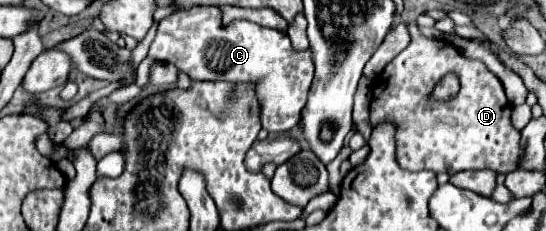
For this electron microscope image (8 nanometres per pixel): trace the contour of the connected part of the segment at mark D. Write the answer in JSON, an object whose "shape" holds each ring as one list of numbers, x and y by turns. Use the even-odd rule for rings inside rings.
{"shape":[[416,22,408,23,407,28,412,40,376,78,374,96,370,104,372,126,384,120,394,122,398,126,398,132,396,132,398,164,404,170,432,170,436,174,438,172,456,174,462,170,482,170,482,168,488,168,500,174,514,172,524,156,524,148,520,144,520,132,510,122,510,104,506,100,500,80,480,60,466,58,450,42,422,36],[448,72,456,72,460,76,460,92,456,100,430,102,428,94,432,92,434,84]]}

